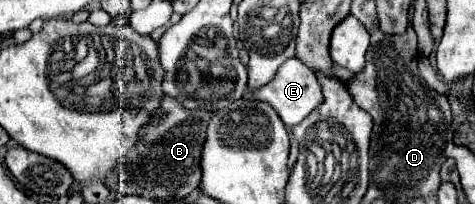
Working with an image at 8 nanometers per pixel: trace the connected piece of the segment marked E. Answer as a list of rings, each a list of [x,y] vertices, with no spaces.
[[[289,58],[277,72],[277,76],[257,88],[253,92],[253,98],[261,100],[261,102],[267,102],[275,108],[275,112],[281,116],[281,120],[287,124],[287,126],[293,126],[293,124],[299,124],[313,108],[317,108],[317,104],[321,104],[323,96],[321,96],[321,86],[317,84],[317,78],[315,74],[309,70],[309,66],[305,66],[301,60],[297,58]]]

